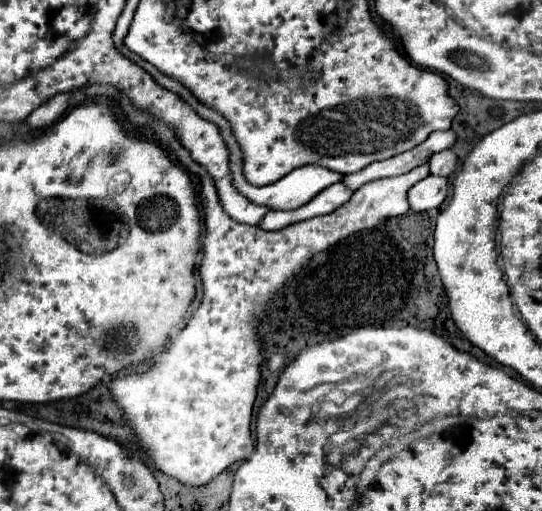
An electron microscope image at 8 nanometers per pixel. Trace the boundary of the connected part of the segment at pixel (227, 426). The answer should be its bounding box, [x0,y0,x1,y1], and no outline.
[25,86,429,486]

